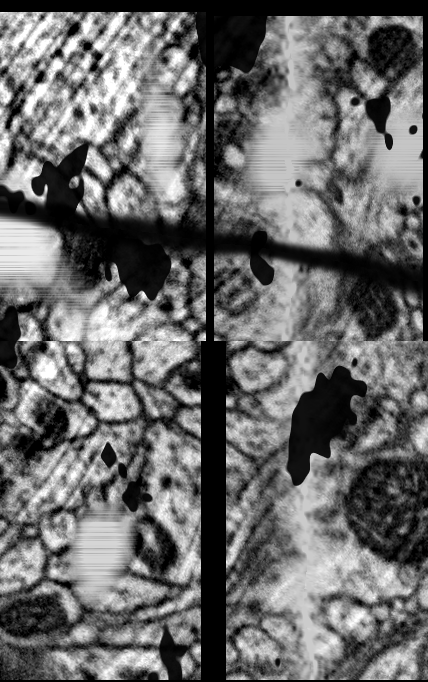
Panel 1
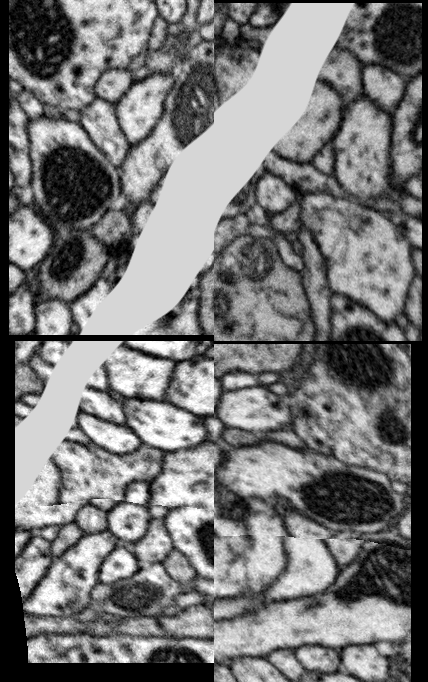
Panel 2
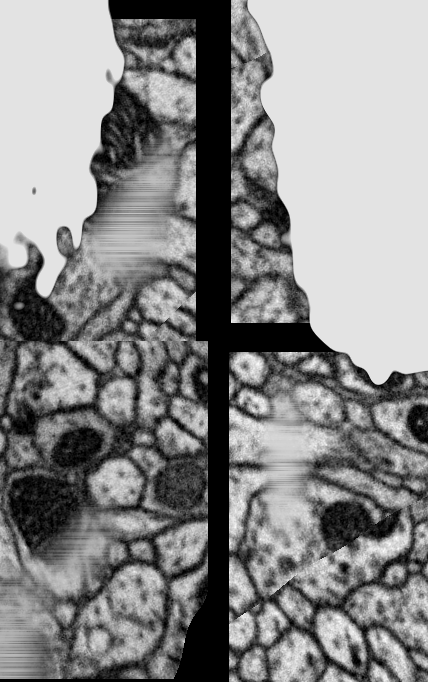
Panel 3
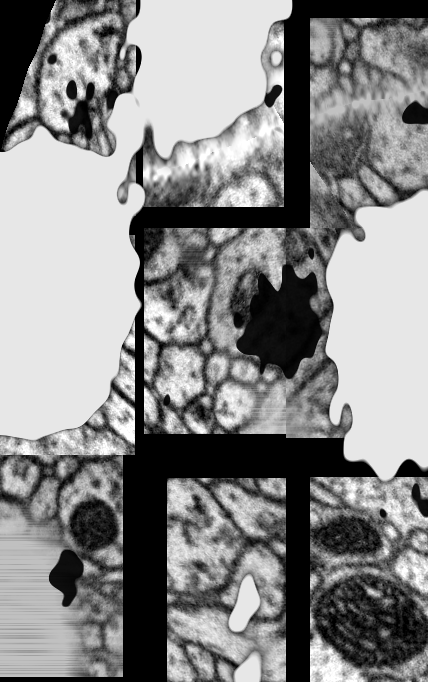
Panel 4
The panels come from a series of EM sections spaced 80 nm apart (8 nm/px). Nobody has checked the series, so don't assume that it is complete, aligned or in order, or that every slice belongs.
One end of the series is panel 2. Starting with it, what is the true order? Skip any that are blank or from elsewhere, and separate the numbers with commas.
2, 3, 4, 1

